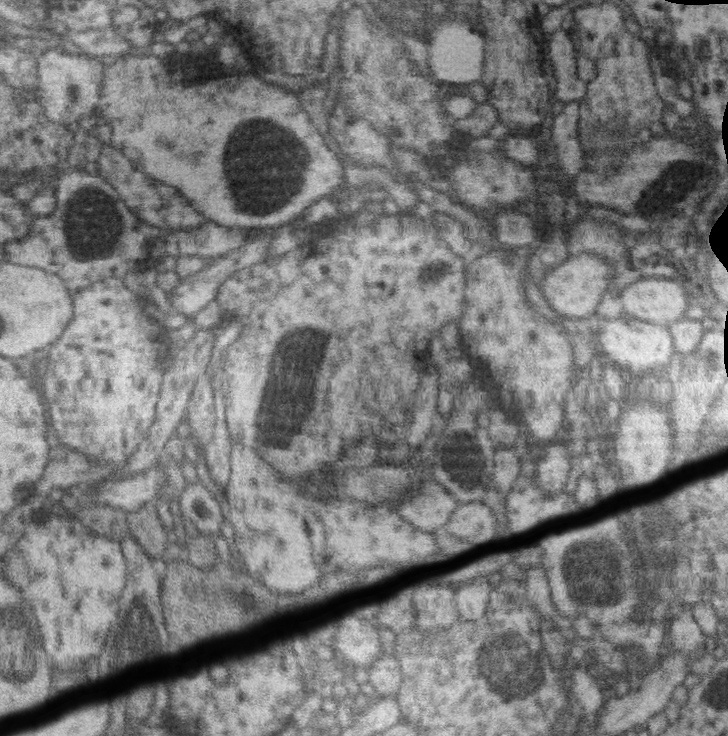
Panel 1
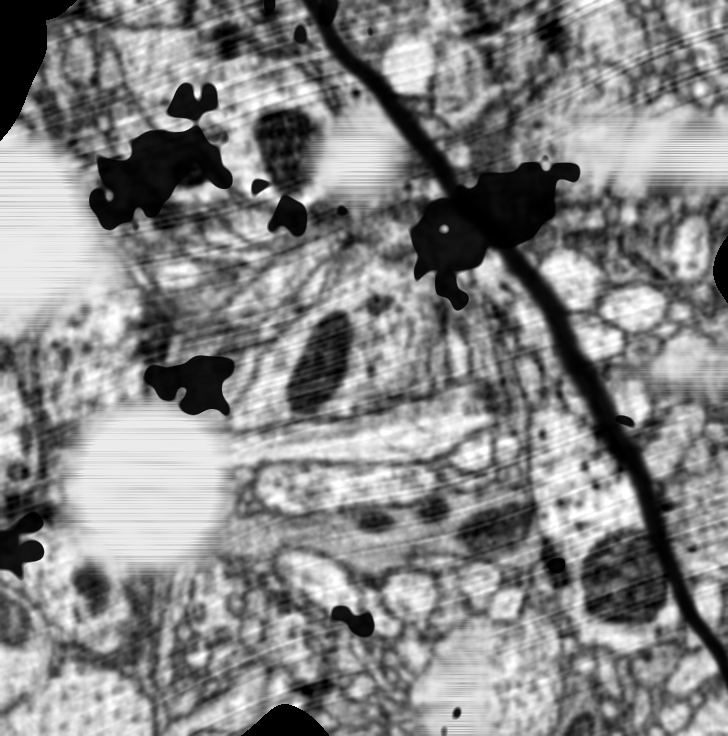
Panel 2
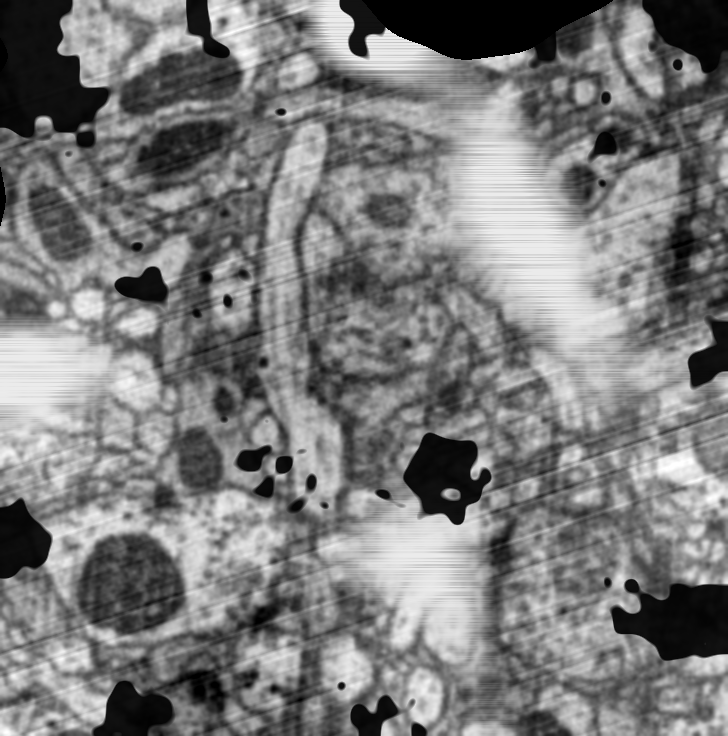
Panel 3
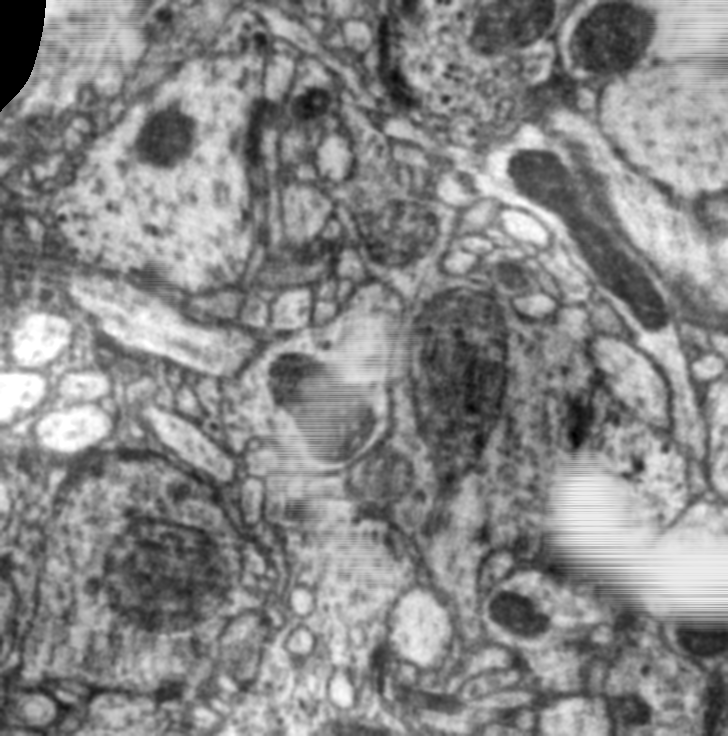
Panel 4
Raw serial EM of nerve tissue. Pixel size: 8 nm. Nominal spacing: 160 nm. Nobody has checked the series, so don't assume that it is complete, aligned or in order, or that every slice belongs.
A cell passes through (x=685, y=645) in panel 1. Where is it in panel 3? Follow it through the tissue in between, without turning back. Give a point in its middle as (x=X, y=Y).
(x=75, y=656)

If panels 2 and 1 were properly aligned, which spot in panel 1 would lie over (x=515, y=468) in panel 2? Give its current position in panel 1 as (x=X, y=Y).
(x=486, y=517)

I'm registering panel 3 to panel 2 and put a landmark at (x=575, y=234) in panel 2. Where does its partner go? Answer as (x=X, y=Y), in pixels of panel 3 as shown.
(x=491, y=624)

